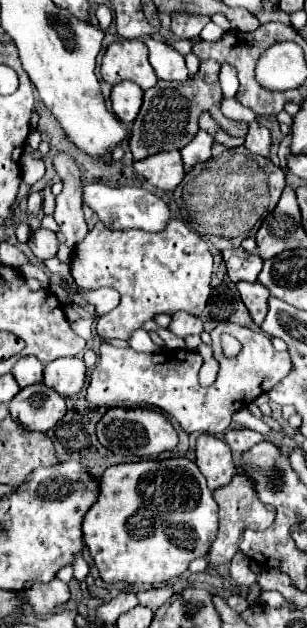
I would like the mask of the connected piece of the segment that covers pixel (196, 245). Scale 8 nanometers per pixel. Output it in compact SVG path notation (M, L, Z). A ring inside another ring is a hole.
M171 218L169 226L157 234L143 230L111 230L103 222L97 222L85 240L73 248L69 266L79 288L97 290L101 286L111 286L121 294L119 306L97 320L97 334L103 340L129 340L131 332L139 330L157 314L185 310L199 316L211 296L213 256L209 246L179 218Z

